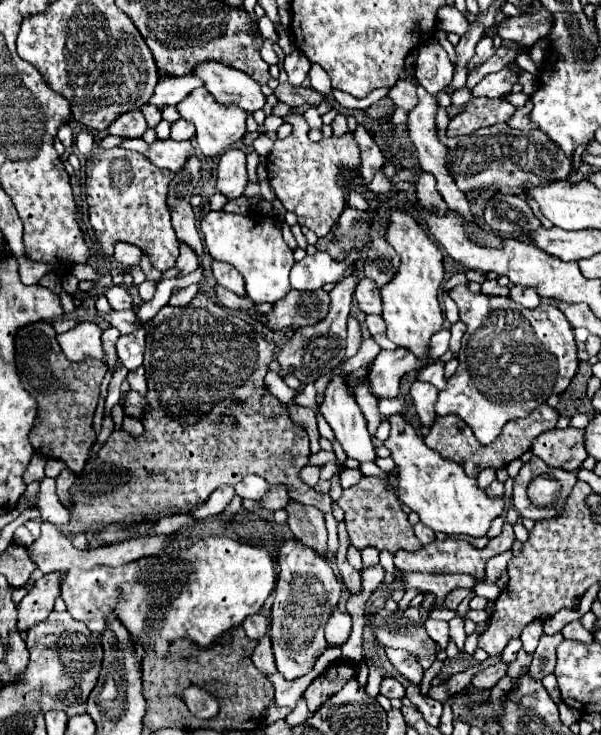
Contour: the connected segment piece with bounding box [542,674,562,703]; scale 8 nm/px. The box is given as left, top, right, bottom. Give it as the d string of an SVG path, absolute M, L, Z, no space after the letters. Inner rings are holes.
M554 674L547 675L542 680L542 683L545 686L546 690L548 691L550 697L553 699L553 701L555 701L556 703L562 701L561 693L557 684L557 678L554 676Z

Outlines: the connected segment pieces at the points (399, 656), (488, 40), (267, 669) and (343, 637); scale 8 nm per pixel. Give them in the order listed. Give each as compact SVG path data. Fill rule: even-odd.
M385 648L385 652L401 676L405 676L407 680L413 680L413 682L421 682L423 668L413 654L409 654L407 650L393 650L393 648Z
M483 36L483 40L477 44L475 48L475 56L469 60L469 70L475 68L477 64L485 62L487 58L491 58L495 54L495 48L493 48L493 38L491 36Z
M263 636L253 652L253 664L259 672L263 674L275 674L277 666L275 666L275 656L273 656L273 648L271 648L271 638Z
M335 610L325 626L325 638L331 646L343 646L351 636L351 616L347 612Z

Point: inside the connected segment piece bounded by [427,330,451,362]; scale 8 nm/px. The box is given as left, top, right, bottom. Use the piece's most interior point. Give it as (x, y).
(440, 344)

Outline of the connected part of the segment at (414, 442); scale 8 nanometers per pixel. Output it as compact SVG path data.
M403 414L389 416L389 424L391 434L383 444L391 450L391 458L399 468L397 472L399 500L413 512L417 512L421 516L421 522L435 532L485 536L493 518L501 516L503 500L489 498L477 486L475 478L465 476L465 470L459 464L453 464L445 460L441 454L427 448L423 438L417 434L417 430Z

